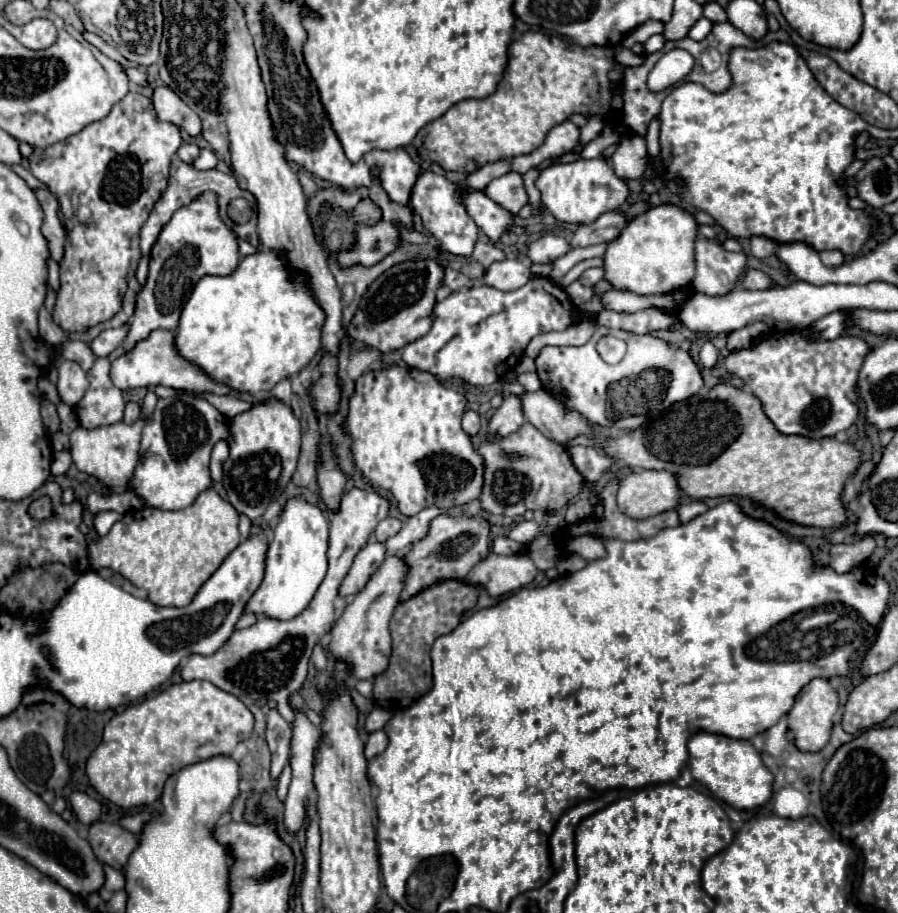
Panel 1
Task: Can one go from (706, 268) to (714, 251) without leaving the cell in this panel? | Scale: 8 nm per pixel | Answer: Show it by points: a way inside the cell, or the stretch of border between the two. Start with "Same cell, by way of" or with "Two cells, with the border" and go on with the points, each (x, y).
Same cell, by way of (701, 264)

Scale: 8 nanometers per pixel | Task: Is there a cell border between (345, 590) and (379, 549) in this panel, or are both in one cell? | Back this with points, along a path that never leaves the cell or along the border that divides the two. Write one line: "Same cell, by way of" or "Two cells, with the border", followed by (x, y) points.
Same cell, by way of (364, 562)

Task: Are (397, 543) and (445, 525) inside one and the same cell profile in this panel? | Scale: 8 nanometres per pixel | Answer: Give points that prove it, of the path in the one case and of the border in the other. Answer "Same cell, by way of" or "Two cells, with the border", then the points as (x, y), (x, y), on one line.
Two cells, with the border (404, 554), (412, 544), (426, 538), (430, 522), (436, 516), (447, 513)

